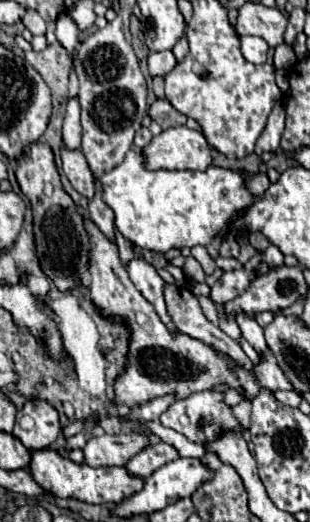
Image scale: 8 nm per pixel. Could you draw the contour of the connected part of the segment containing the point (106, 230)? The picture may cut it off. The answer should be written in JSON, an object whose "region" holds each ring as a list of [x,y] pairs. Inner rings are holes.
{"region":[[[95,180],[95,186],[97,186],[97,194],[95,198],[89,202],[89,218],[99,226],[99,230],[109,238],[109,240],[115,240],[113,238],[113,232],[115,232],[115,224],[113,224],[113,210],[101,200],[101,184]]]}

